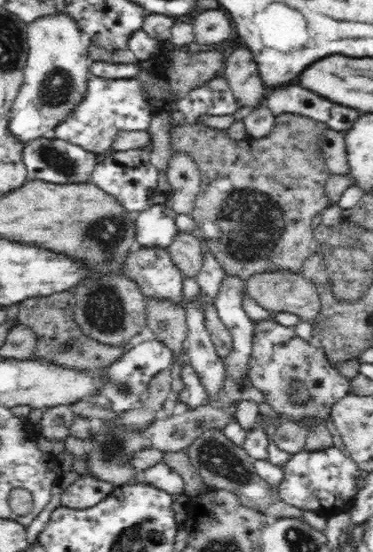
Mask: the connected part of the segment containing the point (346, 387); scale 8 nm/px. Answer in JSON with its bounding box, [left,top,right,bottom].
[249,317,351,422]

